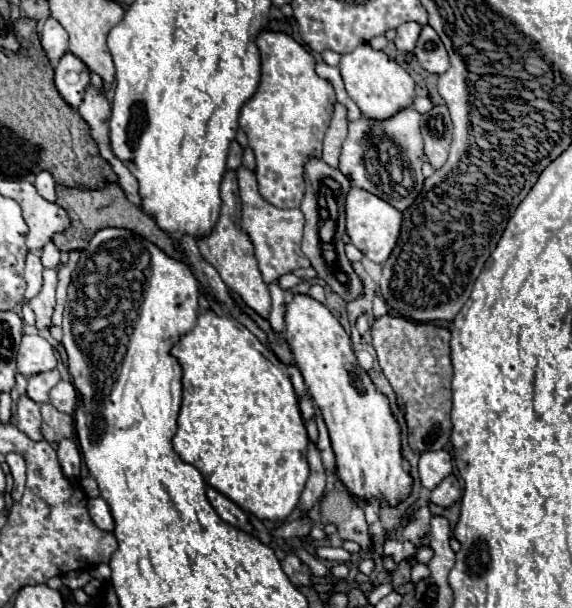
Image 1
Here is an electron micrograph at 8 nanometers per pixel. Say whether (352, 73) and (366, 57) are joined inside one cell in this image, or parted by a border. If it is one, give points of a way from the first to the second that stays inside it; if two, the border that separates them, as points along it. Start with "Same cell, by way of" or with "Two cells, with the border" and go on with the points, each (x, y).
Same cell, by way of (355, 64)

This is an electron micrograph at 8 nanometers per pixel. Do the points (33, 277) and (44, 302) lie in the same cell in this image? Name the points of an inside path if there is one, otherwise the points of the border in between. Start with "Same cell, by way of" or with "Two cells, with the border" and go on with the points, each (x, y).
Two cells, with the border (26, 301), (30, 301), (30, 299), (33, 299), (40, 293), (43, 285), (43, 270), (45, 268)

